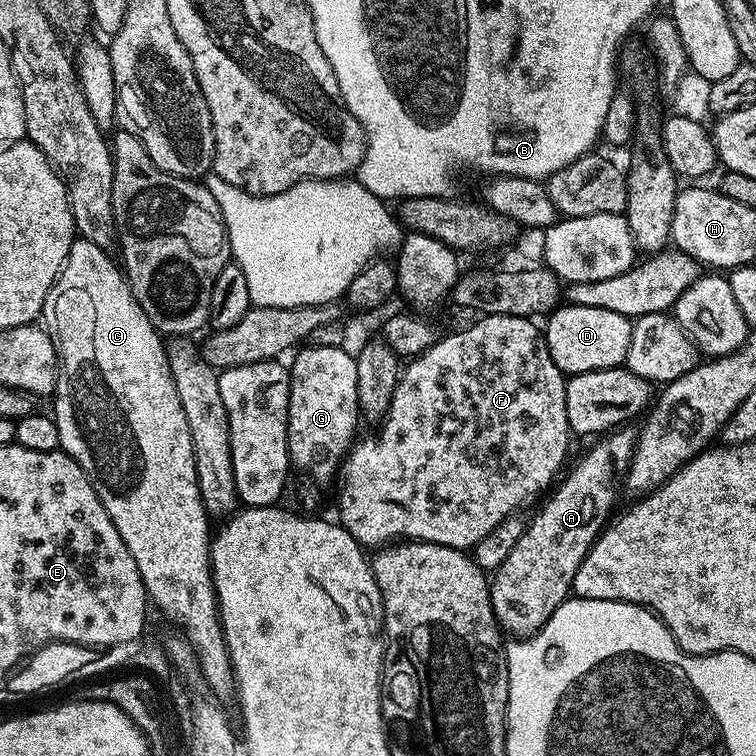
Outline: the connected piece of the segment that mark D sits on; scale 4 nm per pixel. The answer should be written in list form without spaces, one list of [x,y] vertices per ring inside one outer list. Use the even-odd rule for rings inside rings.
[[[564,304],[557,307],[547,320],[548,325],[542,328],[542,339],[548,345],[550,358],[561,372],[575,374],[606,370],[621,367],[627,361],[634,331],[633,321],[629,317],[598,306]]]

